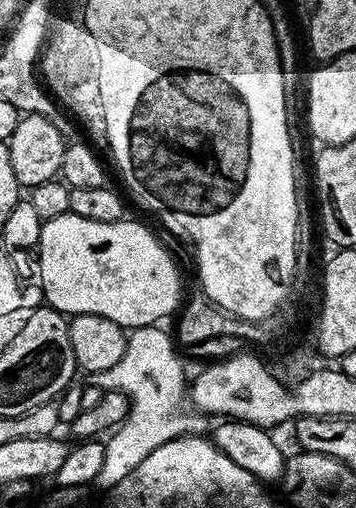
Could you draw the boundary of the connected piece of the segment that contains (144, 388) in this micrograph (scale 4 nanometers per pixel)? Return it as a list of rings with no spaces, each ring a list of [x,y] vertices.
[[[158,325],[133,328],[126,336],[124,357],[120,357],[112,369],[93,372],[93,382],[103,391],[122,391],[130,400],[130,412],[116,428],[118,471],[101,471],[96,480],[97,486],[121,488],[122,482],[134,474],[136,465],[140,465],[148,453],[160,449],[160,445],[181,439],[187,433],[206,433],[211,430],[211,420],[205,414],[186,411],[184,400],[188,395],[188,375],[186,379],[182,372],[175,340],[171,336],[170,340],[162,329]]]

